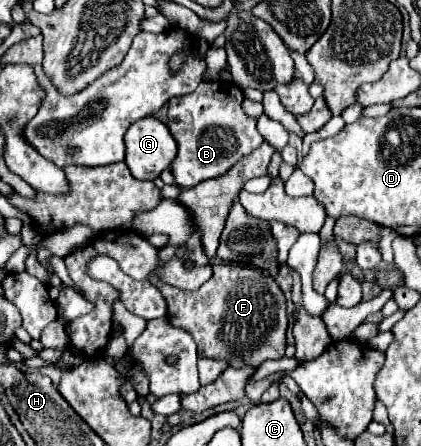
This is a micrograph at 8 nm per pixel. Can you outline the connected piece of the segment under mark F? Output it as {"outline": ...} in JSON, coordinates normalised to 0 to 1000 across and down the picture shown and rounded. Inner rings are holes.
{"outline":[[[506,592],[506,619],[468,646],[463,655],[420,655],[420,646],[390,635],[373,614],[359,614],[354,630],[378,646],[397,677],[397,713],[411,731],[425,731],[458,749],[468,785],[477,798],[496,803],[534,803],[544,821],[601,821],[610,825],[625,807],[658,807],[677,798],[677,740],[682,740],[682,704],[677,704],[677,664],[663,650],[658,632],[644,619],[625,619],[606,596],[568,596],[568,592]]]}

